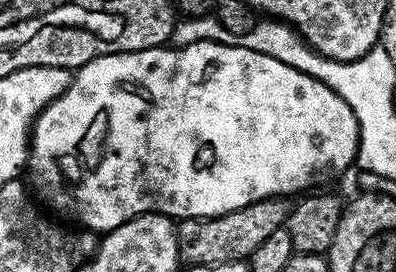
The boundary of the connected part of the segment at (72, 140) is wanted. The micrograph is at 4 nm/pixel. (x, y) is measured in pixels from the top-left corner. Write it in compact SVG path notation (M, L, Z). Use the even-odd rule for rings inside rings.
M198 43L175 49L165 45L149 51L131 51L125 55L104 55L79 68L68 91L53 100L35 122L30 138L26 179L28 177L27 182L35 198L49 212L57 211L81 223L89 232L107 233L117 231L122 225L142 215L166 215L173 221L217 219L238 209L246 209L251 203L261 203L263 199L299 196L311 192L316 179L346 174L354 167L359 154L360 126L350 105L346 105L346 101L342 101L342 97L338 97L338 93L331 91L322 81L298 69L290 69L290 65L282 65L282 61L274 57L266 57L250 49L228 47L220 43Z

